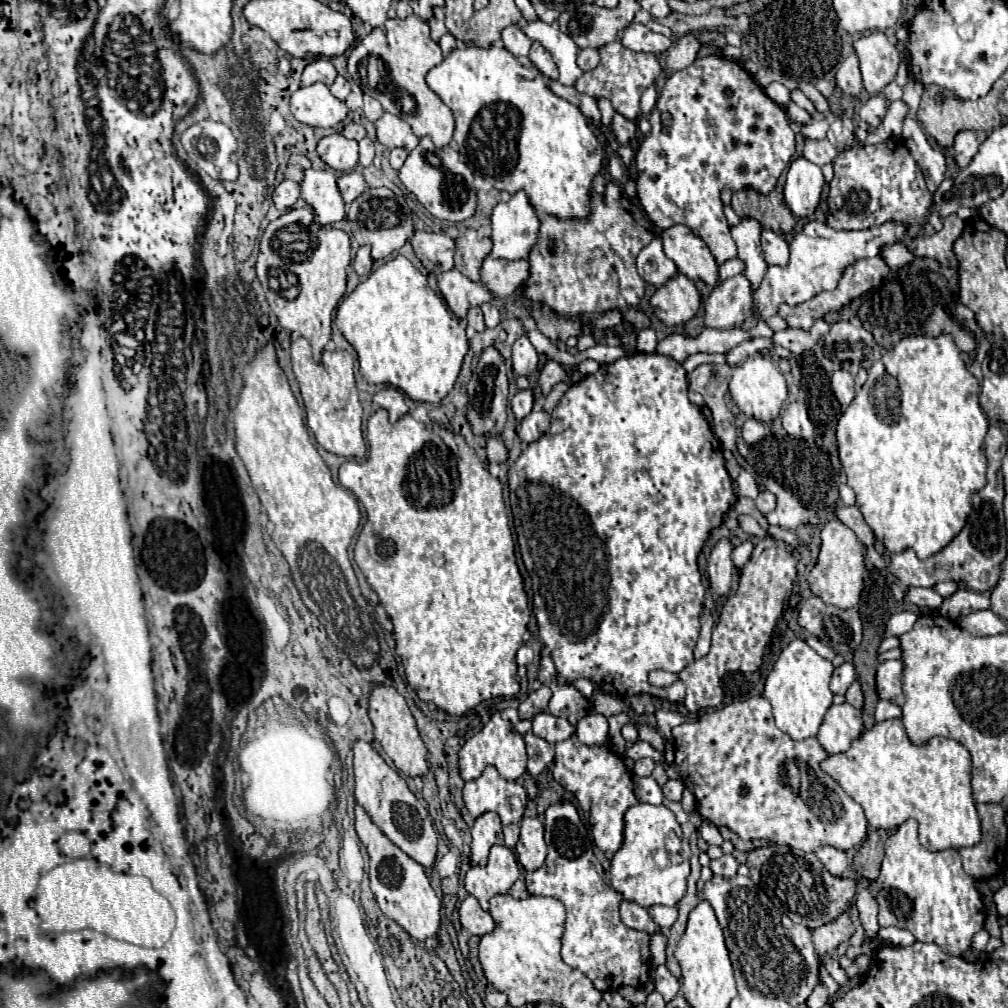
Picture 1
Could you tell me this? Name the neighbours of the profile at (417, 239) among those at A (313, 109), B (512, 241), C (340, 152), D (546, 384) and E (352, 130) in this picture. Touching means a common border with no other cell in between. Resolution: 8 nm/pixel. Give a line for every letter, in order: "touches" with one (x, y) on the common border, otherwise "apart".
A: apart
B: apart
C: apart
D: apart
E: apart

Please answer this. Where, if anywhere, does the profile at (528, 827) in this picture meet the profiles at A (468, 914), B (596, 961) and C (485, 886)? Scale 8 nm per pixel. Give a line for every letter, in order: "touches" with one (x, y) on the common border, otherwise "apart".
A: apart
B: touches (546, 849)
C: touches (517, 861)

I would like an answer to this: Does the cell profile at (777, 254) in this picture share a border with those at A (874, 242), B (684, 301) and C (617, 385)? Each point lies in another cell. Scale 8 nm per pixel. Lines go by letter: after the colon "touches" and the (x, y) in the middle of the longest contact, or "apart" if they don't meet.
A: touches (787, 261)
B: apart
C: apart

